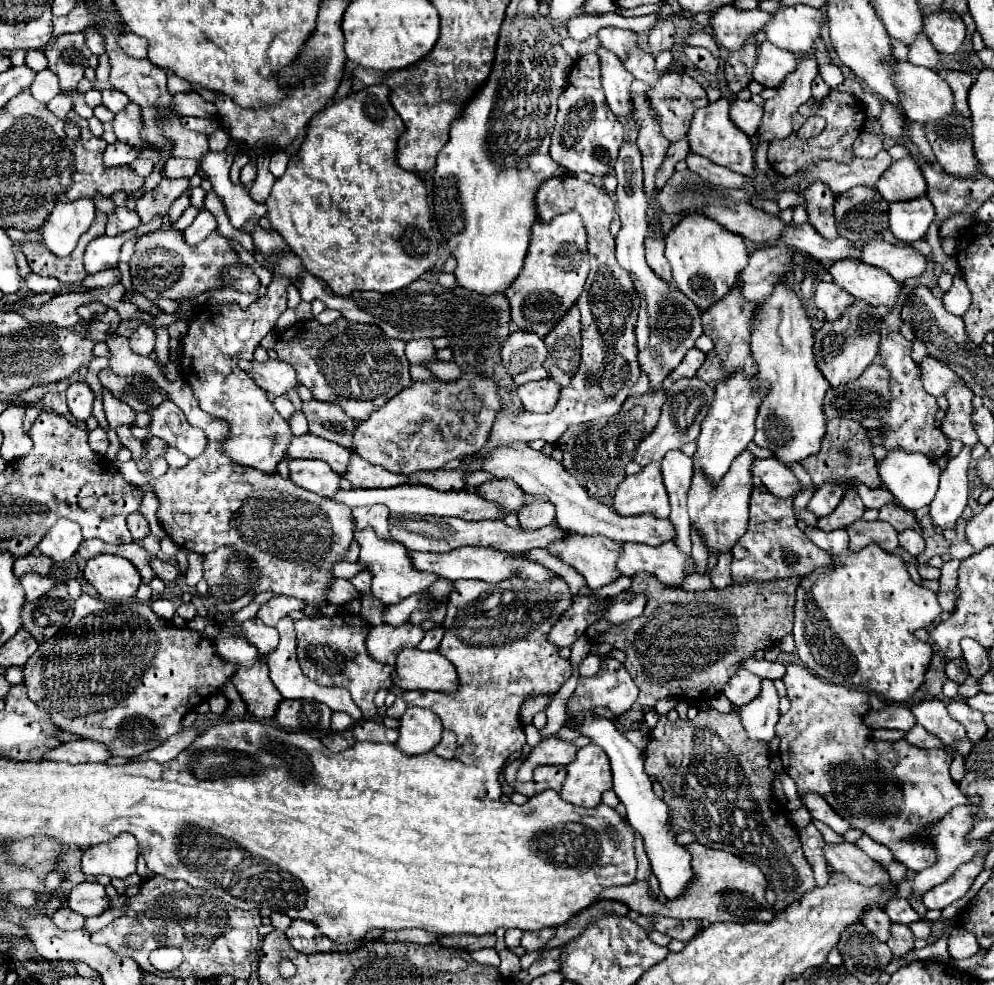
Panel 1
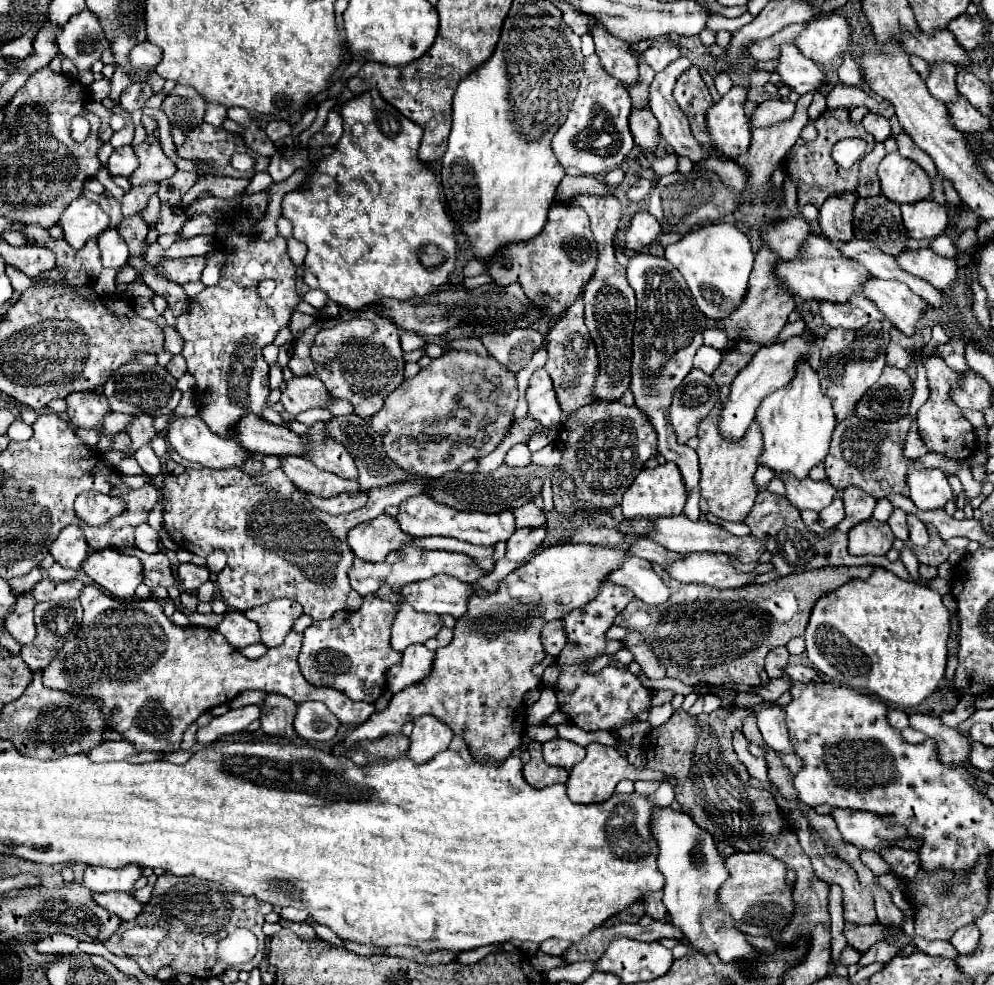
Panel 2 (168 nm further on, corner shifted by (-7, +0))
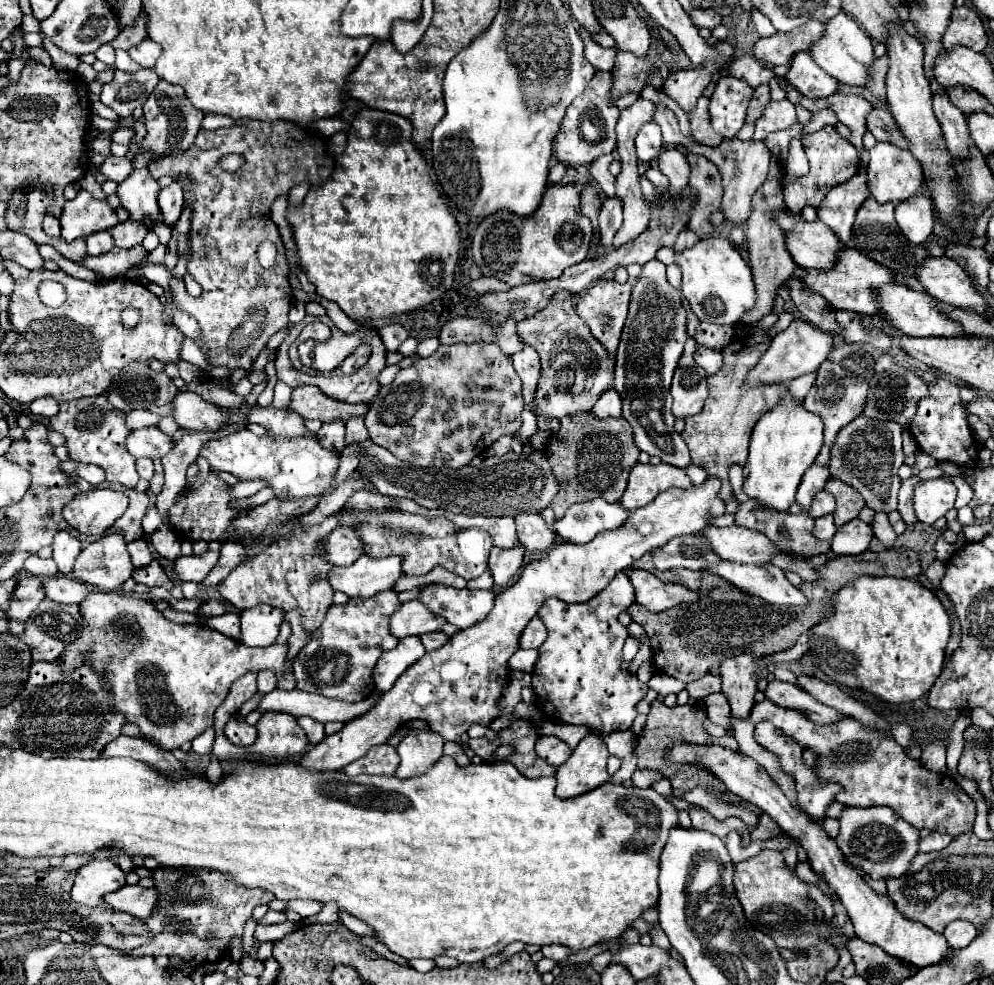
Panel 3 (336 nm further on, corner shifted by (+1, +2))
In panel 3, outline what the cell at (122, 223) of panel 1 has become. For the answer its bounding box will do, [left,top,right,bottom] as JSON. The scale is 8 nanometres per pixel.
[109,221,147,249]

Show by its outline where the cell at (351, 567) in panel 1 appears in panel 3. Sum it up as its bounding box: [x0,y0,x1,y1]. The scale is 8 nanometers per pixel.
[329,555,401,599]

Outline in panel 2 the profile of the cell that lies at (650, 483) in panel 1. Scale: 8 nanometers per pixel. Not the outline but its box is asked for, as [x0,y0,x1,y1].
[621,463,687,519]

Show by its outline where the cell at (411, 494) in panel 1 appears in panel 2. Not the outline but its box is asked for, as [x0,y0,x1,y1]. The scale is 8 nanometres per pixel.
[307,491,369,515]

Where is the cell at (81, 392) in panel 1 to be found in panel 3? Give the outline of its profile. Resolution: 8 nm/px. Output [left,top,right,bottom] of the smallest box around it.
[49,397,139,487]

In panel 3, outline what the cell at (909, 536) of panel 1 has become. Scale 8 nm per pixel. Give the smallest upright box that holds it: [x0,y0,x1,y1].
[897,477,919,525]

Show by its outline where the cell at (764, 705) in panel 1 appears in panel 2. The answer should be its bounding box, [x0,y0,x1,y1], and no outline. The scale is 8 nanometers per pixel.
[757,703,793,753]

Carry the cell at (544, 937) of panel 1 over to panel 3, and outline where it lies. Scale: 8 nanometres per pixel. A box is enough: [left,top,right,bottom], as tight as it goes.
[541,945,571,963]

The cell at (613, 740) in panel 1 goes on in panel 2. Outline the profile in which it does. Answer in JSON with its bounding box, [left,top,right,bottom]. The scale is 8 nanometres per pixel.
[649,807,755,961]

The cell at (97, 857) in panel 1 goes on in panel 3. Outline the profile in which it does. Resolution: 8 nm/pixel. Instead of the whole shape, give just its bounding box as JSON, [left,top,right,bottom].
[71,859,125,907]

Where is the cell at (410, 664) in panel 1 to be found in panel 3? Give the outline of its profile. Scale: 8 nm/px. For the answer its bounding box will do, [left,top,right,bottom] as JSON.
[373,637,425,691]

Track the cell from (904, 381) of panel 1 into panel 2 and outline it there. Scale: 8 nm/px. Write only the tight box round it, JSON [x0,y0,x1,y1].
[909,351,977,459]

